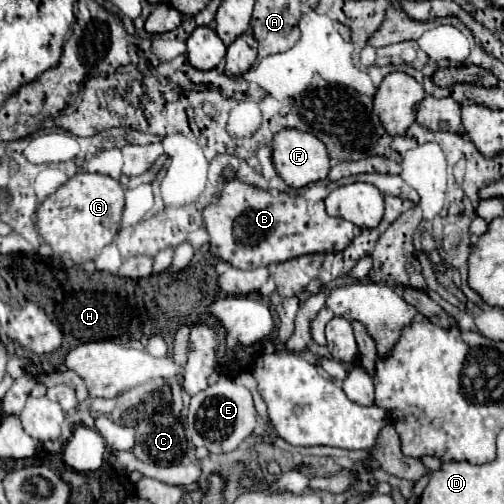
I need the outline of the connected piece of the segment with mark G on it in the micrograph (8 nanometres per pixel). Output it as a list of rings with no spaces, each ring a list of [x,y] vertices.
[[[80,171],[70,177],[58,191],[48,195],[36,211],[36,227],[40,237],[62,259],[74,263],[92,261],[100,251],[110,245],[118,233],[118,225],[124,211],[124,187],[102,173]]]

